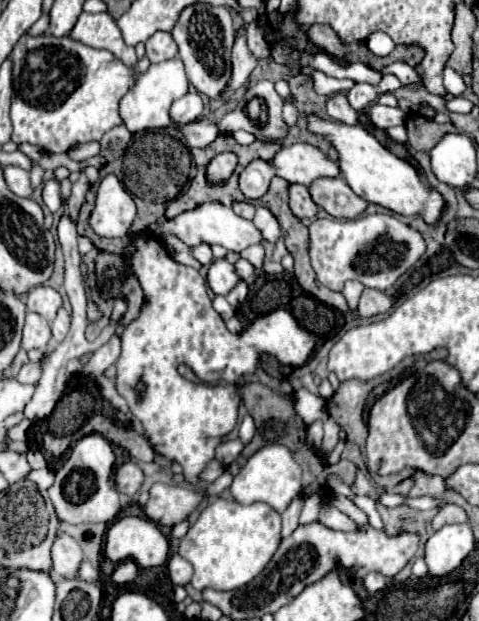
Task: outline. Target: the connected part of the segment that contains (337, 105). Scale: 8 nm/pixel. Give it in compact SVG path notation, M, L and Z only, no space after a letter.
M343 93L331 95L325 109L327 109L329 119L333 119L333 121L339 121L339 123L345 123L345 125L357 125L359 123L357 111L351 109L351 105L349 105L349 101Z

